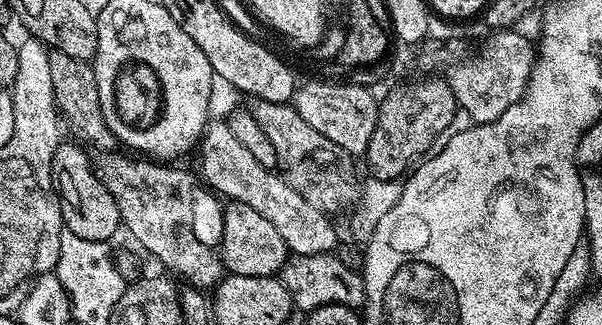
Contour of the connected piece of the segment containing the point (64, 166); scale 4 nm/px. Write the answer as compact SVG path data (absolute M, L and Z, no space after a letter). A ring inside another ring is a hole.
M69 139L62 140L61 145L55 147L55 159L51 159L53 186L57 188L57 196L61 199L61 217L65 221L65 229L79 235L79 239L108 242L109 237L115 236L117 229L122 228L119 207L111 191L107 191L101 182L91 157L89 161L84 153L86 150L80 144L72 143L77 144Z

